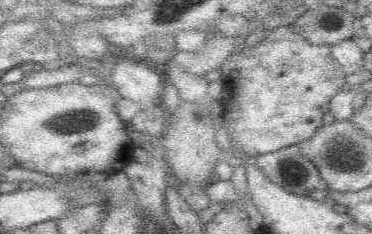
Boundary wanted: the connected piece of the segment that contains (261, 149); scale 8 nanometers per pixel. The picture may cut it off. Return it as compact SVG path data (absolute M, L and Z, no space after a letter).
M289 26L276 27L256 45L236 49L219 65L217 71L225 83L222 134L228 154L246 155L252 159L258 155L274 153L290 145L308 142L324 125L324 115L330 109L332 97L347 88L348 78L342 64L332 56L331 46L311 44L299 33L292 31Z

